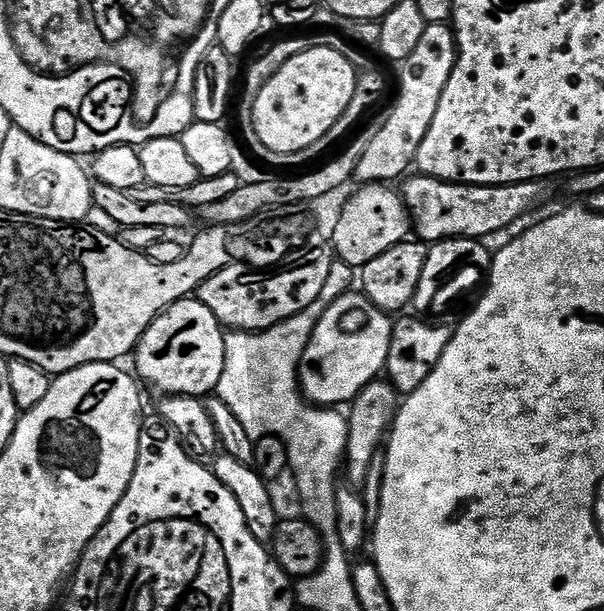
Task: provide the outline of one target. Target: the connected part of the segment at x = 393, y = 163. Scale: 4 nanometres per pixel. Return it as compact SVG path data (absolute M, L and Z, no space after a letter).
M428 24L426 30L422 30L422 39L418 46L399 65L400 68L400 101L392 108L388 121L377 130L364 145L364 153L357 164L355 179L361 185L388 184L399 181L413 167L418 146L422 146L422 138L426 138L426 130L430 130L430 122L434 122L434 114L438 110L438 102L442 98L442 90L446 90L446 82L456 65L456 33L448 24Z

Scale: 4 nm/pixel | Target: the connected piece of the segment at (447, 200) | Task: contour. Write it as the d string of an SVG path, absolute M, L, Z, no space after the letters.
M415 175L403 181L402 195L415 235L424 242L449 238L483 241L488 238L484 236L496 236L503 228L518 223L544 196L545 185L538 180L517 184L451 184L449 180Z

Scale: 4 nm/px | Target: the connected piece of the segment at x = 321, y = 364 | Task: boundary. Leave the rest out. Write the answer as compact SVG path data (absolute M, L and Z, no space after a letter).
M353 290L340 296L318 318L314 334L300 359L300 391L317 406L348 406L365 386L387 369L392 337L393 317L370 302L363 291Z

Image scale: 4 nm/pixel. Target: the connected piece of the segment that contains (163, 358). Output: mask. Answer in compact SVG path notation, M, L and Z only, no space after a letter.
M198 298L174 302L142 334L134 353L135 375L164 396L207 397L215 393L222 366L226 366L225 335L218 318L214 318L214 310Z

